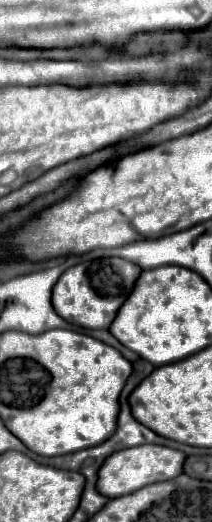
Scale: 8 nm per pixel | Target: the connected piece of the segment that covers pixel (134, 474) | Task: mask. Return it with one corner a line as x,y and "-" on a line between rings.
139,445
139,447
129,447
123,451
117,451
99,469
97,489
101,495
115,499
115,497
135,493
135,489
143,489
145,485
171,481
173,477
181,475
181,465
185,465
185,457
187,455
183,451
161,447
161,445

